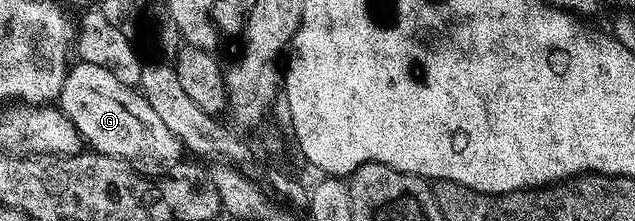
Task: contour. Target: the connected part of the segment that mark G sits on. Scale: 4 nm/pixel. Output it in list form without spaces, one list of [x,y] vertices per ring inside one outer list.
[[[81,62],[75,65],[66,73],[60,107],[93,151],[131,162],[138,162],[138,159],[174,162],[183,155],[184,149],[176,134],[164,126],[160,114],[152,110],[137,87],[122,84],[120,78],[104,70],[104,66]]]

